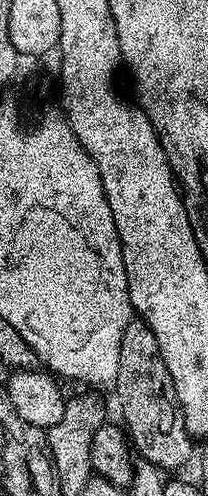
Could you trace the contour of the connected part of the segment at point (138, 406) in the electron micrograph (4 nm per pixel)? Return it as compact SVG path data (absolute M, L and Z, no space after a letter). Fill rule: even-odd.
M131 318L128 326L124 326L124 338L120 338L120 362L112 392L118 395L118 408L122 411L123 420L121 423L128 433L133 451L139 457L154 464L159 470L182 468L189 462L192 437L178 409L172 374L168 374L168 366L164 366L156 334L152 334L141 318Z

